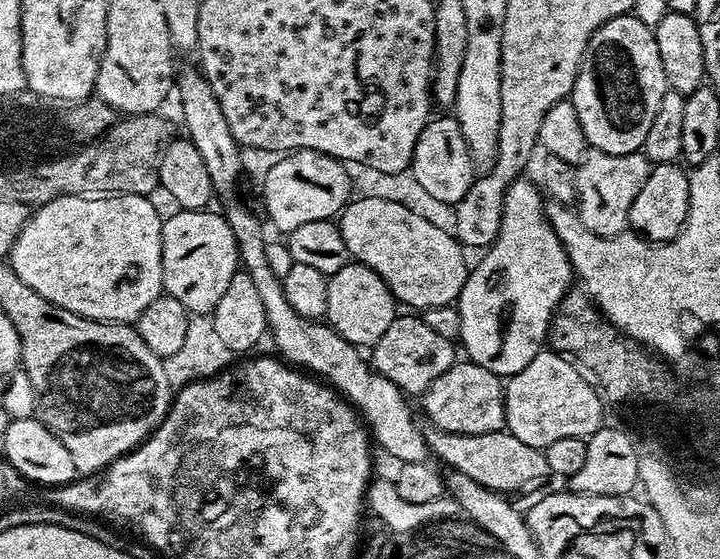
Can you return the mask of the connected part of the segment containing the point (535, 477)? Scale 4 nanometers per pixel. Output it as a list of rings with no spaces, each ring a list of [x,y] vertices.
[[[432,430],[426,436],[433,457],[437,456],[448,468],[466,474],[490,491],[501,494],[524,492],[536,488],[550,473],[541,449],[519,441],[511,432],[491,432],[490,434],[466,434],[459,436],[453,432]]]

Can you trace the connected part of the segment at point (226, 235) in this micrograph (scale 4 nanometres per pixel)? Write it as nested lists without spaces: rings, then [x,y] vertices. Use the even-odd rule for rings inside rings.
[[[176,210],[172,217],[164,220],[162,230],[162,270],[164,271],[163,291],[169,296],[178,298],[182,306],[193,317],[207,317],[218,306],[222,294],[226,294],[226,286],[230,286],[230,278],[238,271],[236,255],[236,239],[230,230],[228,221],[219,211],[213,210]]]

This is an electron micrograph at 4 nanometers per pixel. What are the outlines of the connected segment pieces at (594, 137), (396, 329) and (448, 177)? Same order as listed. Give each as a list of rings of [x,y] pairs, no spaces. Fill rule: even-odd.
[[[634,14],[627,16],[619,16],[618,18],[610,18],[610,22],[606,22],[597,32],[590,38],[590,42],[584,51],[584,57],[580,63],[578,70],[578,78],[572,87],[572,95],[570,97],[574,110],[578,110],[578,122],[582,122],[582,132],[586,134],[589,145],[591,147],[602,150],[606,154],[630,154],[643,149],[646,142],[646,134],[650,130],[650,122],[654,122],[654,114],[658,114],[658,105],[662,103],[662,98],[669,92],[669,86],[666,82],[666,74],[662,70],[662,58],[658,58],[658,42],[653,29],[646,27],[642,21]]]
[[[397,315],[396,319],[390,322],[390,326],[386,326],[386,334],[382,334],[382,338],[378,338],[378,342],[371,345],[370,363],[375,371],[394,382],[394,386],[398,386],[401,392],[409,397],[419,397],[435,380],[442,378],[446,370],[450,370],[453,364],[457,363],[457,345],[442,338],[419,315],[408,315],[412,316]]]
[[[451,115],[429,119],[428,125],[418,134],[418,142],[414,146],[411,172],[419,185],[438,198],[439,201],[455,205],[470,190],[474,179],[472,159],[466,146],[466,138],[462,138],[462,130]]]

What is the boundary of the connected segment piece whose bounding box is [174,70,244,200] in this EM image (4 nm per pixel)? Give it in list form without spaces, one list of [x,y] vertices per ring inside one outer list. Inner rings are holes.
[[[199,70],[179,73],[174,84],[175,91],[180,91],[180,112],[184,115],[184,128],[187,139],[202,154],[202,162],[206,162],[206,170],[210,173],[213,193],[224,200],[232,200],[240,188],[240,171],[244,168],[242,149],[236,143],[234,134],[230,134],[230,126],[218,100],[214,98],[214,90],[210,90],[210,82],[206,82],[204,73]]]

